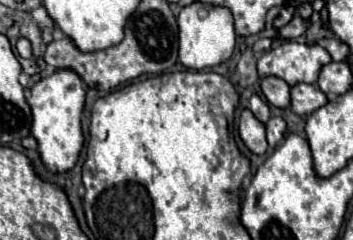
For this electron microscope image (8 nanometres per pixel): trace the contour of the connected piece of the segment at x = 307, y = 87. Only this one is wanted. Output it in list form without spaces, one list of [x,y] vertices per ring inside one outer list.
[[[295,84],[291,86],[291,110],[299,116],[303,114],[311,114],[317,108],[325,106],[327,98],[325,94],[315,88],[313,84]]]

